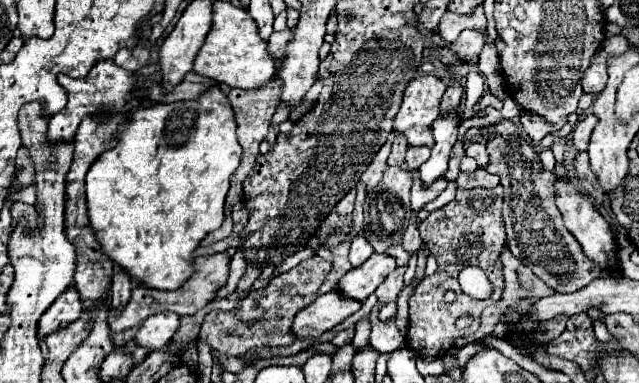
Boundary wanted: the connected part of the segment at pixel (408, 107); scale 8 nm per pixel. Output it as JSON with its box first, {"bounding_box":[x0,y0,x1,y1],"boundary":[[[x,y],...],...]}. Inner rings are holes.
{"bounding_box":[393,74,445,148],"boundary":[[[419,74],[407,84],[393,130],[403,132],[411,146],[433,148],[431,124],[439,116],[439,104],[445,88],[445,82],[431,74]]]}

